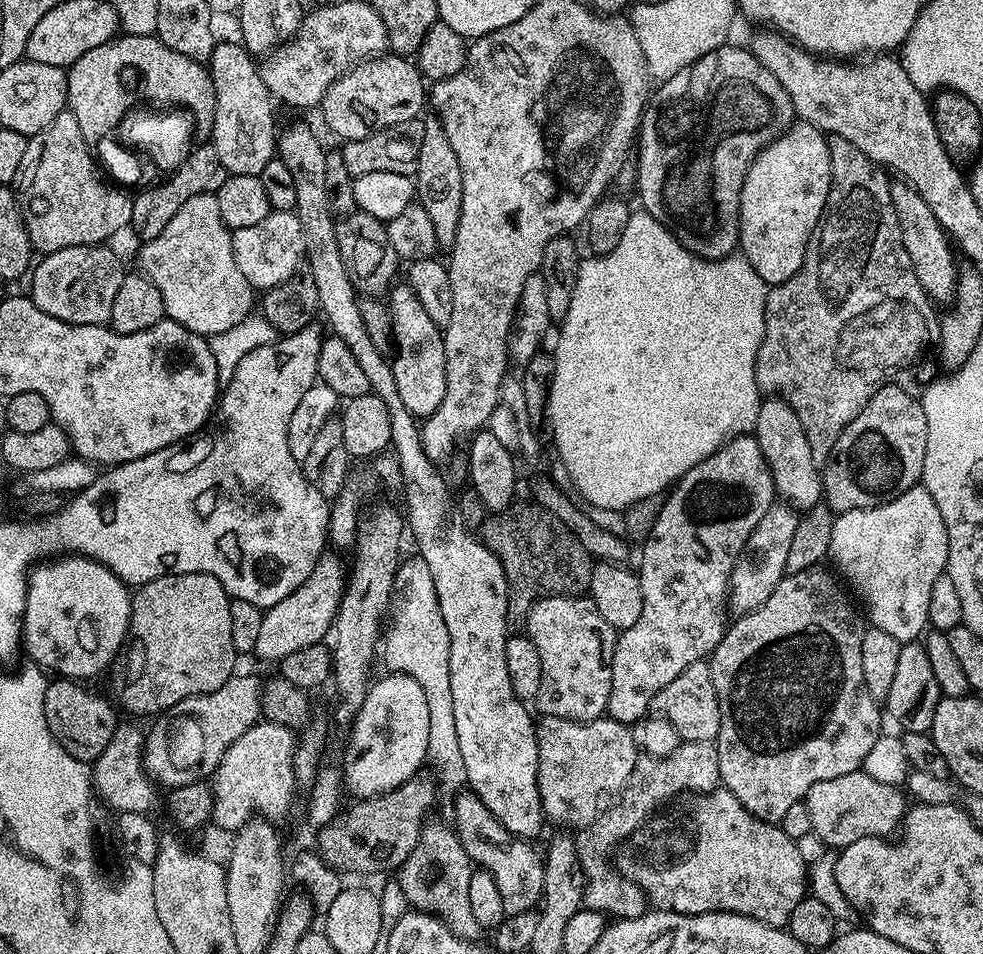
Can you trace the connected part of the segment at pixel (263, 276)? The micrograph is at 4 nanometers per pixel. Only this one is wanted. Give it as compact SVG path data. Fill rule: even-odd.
M295 211L274 212L261 215L256 221L247 222L232 232L232 249L238 262L238 270L242 270L242 278L250 282L254 290L277 288L298 271L301 271L304 254L304 235L300 219Z

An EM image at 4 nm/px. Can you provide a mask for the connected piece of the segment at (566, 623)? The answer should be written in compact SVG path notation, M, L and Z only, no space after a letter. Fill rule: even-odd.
M587 595L583 596L545 596L537 599L532 608L528 611L528 624L532 628L532 634L528 638L532 641L534 650L538 650L538 658L542 666L542 674L540 675L540 685L538 686L538 694L534 701L534 708L541 717L557 716L563 720L599 720L608 711L608 699L610 698L610 678L612 677L612 655L616 649L617 629L610 626L610 622L606 622L606 618L602 618L602 614L598 614L598 606L595 600Z

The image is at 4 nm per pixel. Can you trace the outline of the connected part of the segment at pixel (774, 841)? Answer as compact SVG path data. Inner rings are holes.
M723 786L717 787L707 794L697 795L693 800L696 801L693 802L690 808L685 810L684 817L681 820L667 820L666 817L660 816L661 814L655 815L652 819L649 819L647 824L640 827L633 836L629 836L627 840L623 841L615 849L615 851L617 850L616 860L614 859L615 867L619 868L623 876L630 878L644 891L645 896L648 897L649 905L653 909L662 912L689 912L690 914L733 912L734 914L749 916L755 920L761 920L775 928L785 927L790 914L794 912L794 906L798 906L798 902L802 902L805 898L806 889L804 887L807 884L809 887L810 884L810 876L808 880L810 868L809 865L804 863L802 854L798 854L796 841L790 839L777 825L767 824L764 820L757 820L756 817L751 816L742 806L742 802L738 802L738 798L734 798L734 794L730 794L728 789Z

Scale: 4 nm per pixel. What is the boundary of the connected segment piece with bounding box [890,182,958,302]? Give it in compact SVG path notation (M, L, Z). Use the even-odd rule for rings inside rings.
M893 183L890 187L890 198L894 206L894 214L898 214L902 246L906 246L906 254L910 254L912 269L922 290L933 302L951 301L956 292L958 265L956 266L956 260L952 257L954 248L948 233L940 225L938 218L934 218L930 206L922 202L922 196L908 184Z

